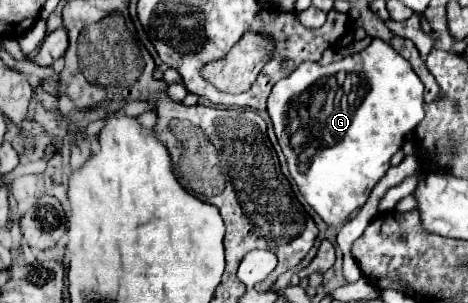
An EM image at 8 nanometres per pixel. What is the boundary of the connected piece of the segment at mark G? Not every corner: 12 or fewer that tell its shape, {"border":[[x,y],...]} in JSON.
{"border":[[374,38],[276,82],[268,114],[326,224],[362,208],[424,118]]}

